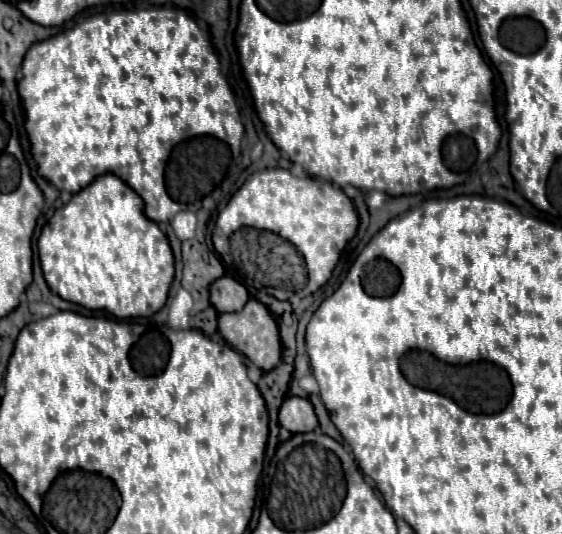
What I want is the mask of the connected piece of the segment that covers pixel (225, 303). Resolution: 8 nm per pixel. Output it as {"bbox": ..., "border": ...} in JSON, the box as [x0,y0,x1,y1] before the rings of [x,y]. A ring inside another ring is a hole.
{"bbox":[210,276,248,312],"border":[[[222,276],[210,286],[210,304],[220,312],[240,312],[248,302],[248,292],[234,278]]]}

